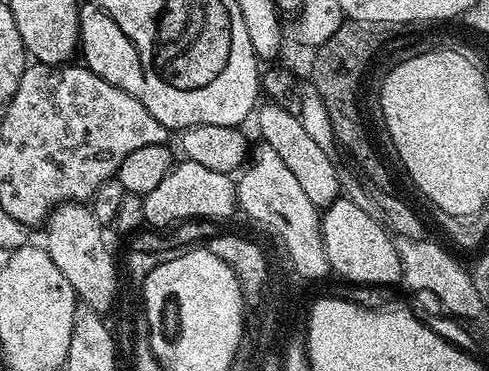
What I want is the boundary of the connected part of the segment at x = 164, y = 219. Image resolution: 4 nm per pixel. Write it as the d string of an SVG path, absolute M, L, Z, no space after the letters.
M180 160L152 191L143 195L144 221L149 227L175 226L192 218L225 220L237 213L236 183L233 175L213 172L202 164Z

